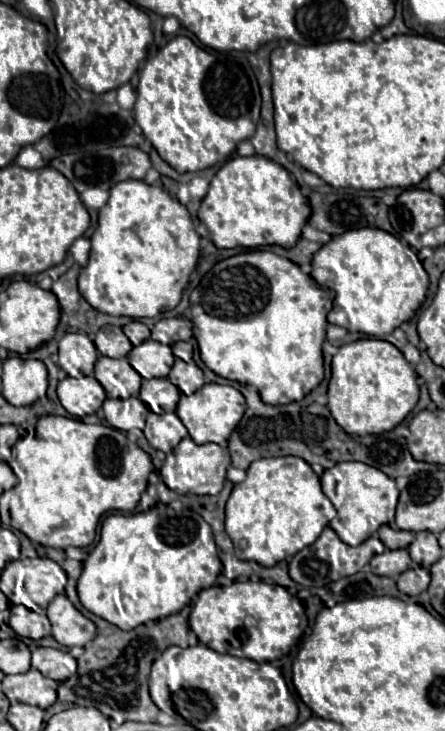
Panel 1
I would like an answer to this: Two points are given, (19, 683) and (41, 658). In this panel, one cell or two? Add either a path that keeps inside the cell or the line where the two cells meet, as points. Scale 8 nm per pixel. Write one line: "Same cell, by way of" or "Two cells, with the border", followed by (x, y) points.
Two cells, with the border (31, 667), (38, 670), (38, 672), (41, 672), (44, 676), (52, 678), (52, 680), (57, 680), (61, 683)

